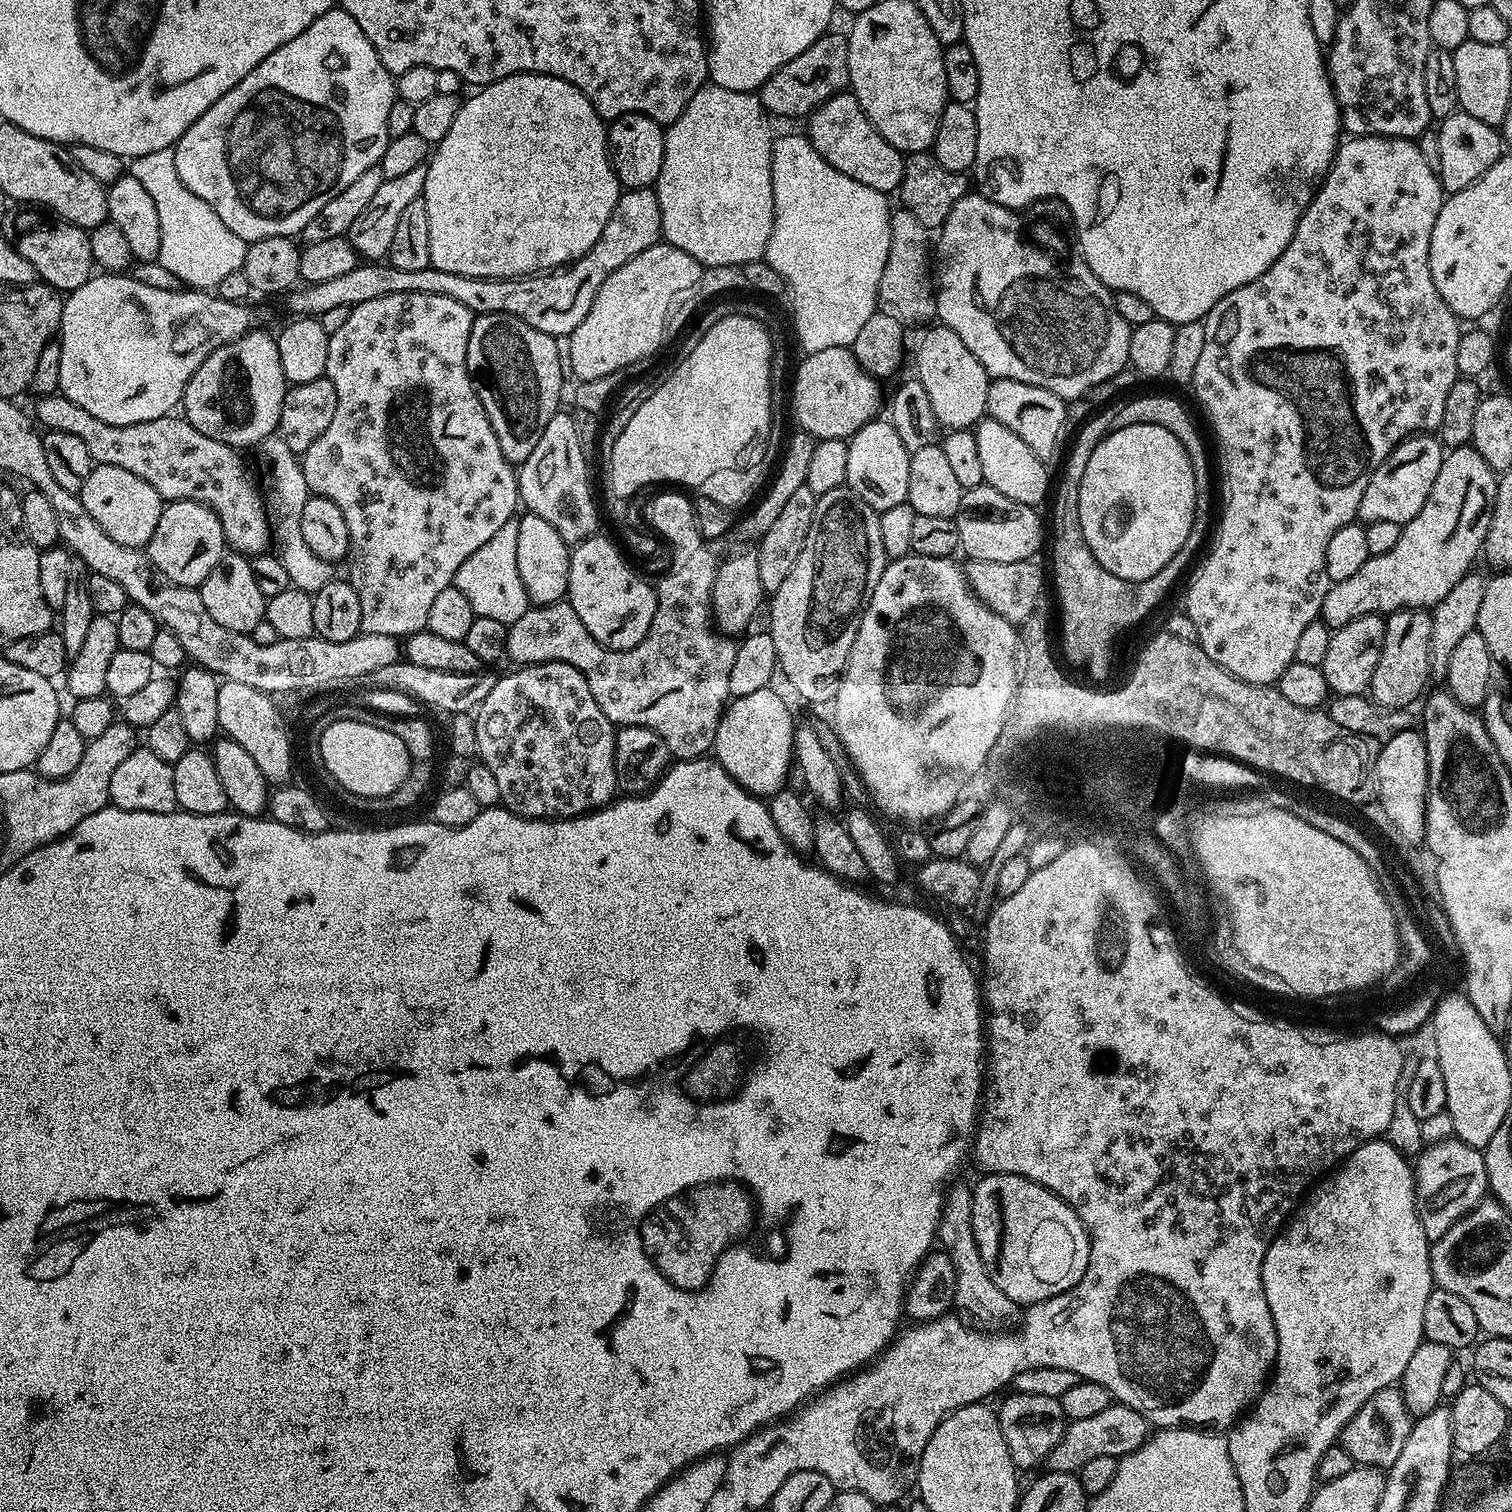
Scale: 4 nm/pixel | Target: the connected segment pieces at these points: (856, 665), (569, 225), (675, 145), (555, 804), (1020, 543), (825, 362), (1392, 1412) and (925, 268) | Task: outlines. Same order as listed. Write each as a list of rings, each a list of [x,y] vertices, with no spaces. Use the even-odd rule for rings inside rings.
[[[909,554],[899,556],[884,567],[882,578],[878,578],[878,586],[874,586],[874,594],[866,606],[860,619],[858,634],[854,638],[852,652],[848,655],[848,665],[843,670],[838,686],[838,694],[834,701],[836,709],[832,712],[831,723],[836,729],[838,738],[844,747],[847,763],[856,767],[864,788],[868,791],[870,799],[876,803],[877,813],[885,812],[892,820],[905,820],[908,826],[924,826],[927,820],[935,821],[952,811],[952,796],[965,788],[965,781],[973,777],[981,763],[985,761],[986,754],[995,745],[1002,732],[1003,722],[1006,719],[1007,706],[1015,693],[1018,677],[1018,628],[1017,625],[1006,622],[994,610],[987,608],[972,593],[968,586],[968,577],[965,569],[955,564],[952,556],[930,558]]]
[[[519,72],[513,76],[502,78],[493,84],[483,85],[479,90],[473,91],[469,100],[465,99],[458,110],[458,118],[454,118],[446,138],[439,140],[431,149],[430,155],[426,161],[426,182],[424,183],[424,194],[422,199],[426,202],[426,214],[430,218],[430,265],[438,270],[450,270],[450,274],[462,274],[463,276],[473,276],[474,278],[494,278],[495,280],[510,280],[514,276],[531,276],[533,274],[543,274],[549,270],[562,268],[566,264],[573,264],[578,258],[582,258],[586,254],[586,250],[590,250],[590,246],[594,246],[594,242],[600,240],[602,230],[606,230],[606,222],[610,222],[610,214],[614,214],[614,206],[618,202],[622,191],[622,185],[616,176],[616,171],[612,168],[612,158],[608,150],[608,128],[606,121],[601,118],[594,110],[594,106],[586,98],[586,94],[582,94],[582,90],[578,90],[570,82],[566,82],[557,76],[547,76],[541,72]]]
[[[711,82],[705,83],[703,88],[690,98],[686,110],[678,114],[673,124],[667,125],[664,134],[664,153],[662,154],[662,170],[658,174],[654,185],[654,191],[658,198],[658,206],[662,210],[662,230],[660,235],[663,243],[674,246],[678,250],[686,250],[690,258],[694,258],[705,268],[714,266],[741,266],[761,259],[767,253],[770,234],[774,226],[774,186],[772,185],[772,142],[774,131],[768,125],[769,113],[764,111],[764,104],[760,101],[756,92],[739,92],[738,90],[726,90],[722,86]]]
[[[566,662],[529,664],[517,667],[512,671],[516,672],[510,673],[509,676],[501,675],[497,679],[494,690],[490,690],[490,694],[486,694],[486,698],[474,712],[478,730],[476,756],[479,763],[485,764],[490,770],[490,774],[494,774],[494,779],[498,781],[500,804],[527,820],[569,820],[575,816],[584,816],[587,812],[599,812],[618,796],[616,759],[614,758],[616,728],[610,722],[610,718],[606,718],[606,714],[602,714],[602,706],[598,706],[598,702],[594,702],[594,694],[590,694],[590,686],[586,686],[586,678],[582,678],[582,674],[578,674],[578,670],[574,670],[574,666],[570,666]]]
[[[979,484],[977,488],[965,491],[962,502],[958,506],[956,515],[956,529],[960,539],[960,548],[965,552],[965,557],[982,562],[1022,562],[1033,559],[1040,548],[1040,543],[1045,543],[1046,528],[1040,525],[1040,516],[1035,507],[1022,502],[1014,502],[1014,498],[1006,498],[1006,494],[998,494],[989,484]]]
[[[851,347],[818,350],[807,353],[803,359],[797,368],[795,365],[796,381],[790,384],[790,406],[792,402],[792,412],[803,431],[816,440],[848,440],[881,415],[877,377],[858,366]]]
[[[1399,1387],[1383,1388],[1364,1403],[1358,1414],[1354,1414],[1354,1418],[1340,1433],[1338,1444],[1349,1452],[1357,1465],[1386,1470],[1398,1459],[1406,1438],[1410,1438],[1413,1419]]]
[[[898,208],[892,212],[890,222],[890,253],[887,254],[886,265],[882,270],[882,279],[879,282],[879,298],[877,309],[889,314],[900,324],[911,326],[911,324],[922,324],[933,319],[936,313],[935,285],[932,277],[932,246],[928,236],[929,229],[922,226],[922,222],[915,218],[912,211],[905,208]]]

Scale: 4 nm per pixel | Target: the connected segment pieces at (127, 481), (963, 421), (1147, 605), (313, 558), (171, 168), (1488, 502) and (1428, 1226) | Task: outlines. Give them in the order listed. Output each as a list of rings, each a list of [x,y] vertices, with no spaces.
[[[96,464],[78,495],[90,518],[94,518],[94,522],[98,522],[98,526],[114,538],[114,542],[138,549],[143,549],[150,542],[154,526],[158,526],[158,518],[165,506],[165,501],[160,499],[158,490],[154,490],[150,482],[142,482],[138,474],[122,470],[122,466]]]
[[[943,326],[935,327],[921,338],[920,345],[916,348],[915,379],[926,386],[926,395],[934,409],[934,418],[940,423],[941,429],[971,429],[985,419],[990,378],[982,362],[978,362],[974,354],[970,354],[970,350],[962,343],[962,338],[954,334],[954,330]]]
[[[1050,504],[1050,514],[1052,514],[1052,528],[1051,528],[1051,524],[1050,524],[1050,544],[1051,544],[1051,540],[1052,540],[1052,576],[1051,576],[1051,572],[1050,572],[1050,584],[1051,584],[1051,587],[1052,587],[1052,584],[1054,587],[1056,587],[1056,600],[1058,603],[1060,603],[1060,628],[1062,631],[1064,631],[1064,652],[1066,655],[1068,655],[1068,660],[1070,663],[1073,664],[1074,667],[1085,668],[1085,670],[1088,671],[1089,674],[1092,675],[1094,679],[1096,679],[1093,681],[1100,682],[1100,679],[1102,679],[1103,676],[1106,675],[1107,672],[1110,671],[1112,668],[1112,647],[1115,646],[1116,639],[1118,639],[1119,636],[1122,635],[1123,632],[1127,630],[1127,628],[1132,628],[1135,626],[1135,624],[1142,623],[1143,620],[1146,619],[1147,616],[1150,615],[1151,612],[1154,611],[1155,608],[1158,607],[1159,604],[1163,602],[1164,595],[1166,595],[1167,592],[1170,591],[1171,588],[1175,586],[1176,579],[1178,579],[1179,576],[1183,574],[1184,567],[1186,567],[1187,564],[1193,563],[1194,557],[1191,556],[1190,553],[1188,553],[1188,543],[1182,542],[1182,550],[1178,550],[1178,554],[1174,554],[1174,558],[1170,558],[1170,562],[1166,562],[1166,566],[1162,566],[1162,570],[1158,570],[1158,574],[1154,574],[1154,578],[1146,578],[1145,580],[1127,580],[1126,578],[1118,578],[1114,574],[1110,574],[1110,570],[1106,570],[1104,567],[1102,567],[1100,565],[1100,563],[1098,562],[1098,558],[1094,558],[1094,554],[1090,550],[1090,546],[1086,546],[1086,538],[1082,534],[1082,522],[1078,518],[1078,504]]]
[[[279,434],[269,436],[262,445],[262,451],[264,460],[268,463],[269,484],[268,492],[266,488],[266,504],[270,511],[271,523],[274,525],[274,544],[275,547],[280,547],[280,561],[282,566],[286,566],[286,574],[290,574],[292,587],[315,594],[322,590],[322,586],[326,586],[326,582],[333,580],[334,564],[331,560],[318,558],[318,554],[314,554],[314,550],[310,550],[310,546],[306,546],[302,538],[302,506],[306,506],[310,495],[306,486],[304,465],[298,459],[297,453],[292,452],[290,446],[286,446],[286,442],[282,442]]]
[[[172,148],[131,157],[130,174],[142,182],[158,209],[158,226],[162,230],[159,262],[174,274],[177,282],[192,290],[212,290],[222,278],[243,268],[249,241],[238,238],[198,194],[186,190],[182,178],[178,178]]]
[[[1471,446],[1453,448],[1430,486],[1430,498],[1409,524],[1400,529],[1398,542],[1386,554],[1369,556],[1350,578],[1332,584],[1322,602],[1319,619],[1335,630],[1354,618],[1379,616],[1400,608],[1435,608],[1462,578],[1473,571],[1490,529],[1498,476],[1486,458]]]
[[[1455,1138],[1427,1145],[1415,1157],[1414,1175],[1416,1213],[1429,1241],[1442,1238],[1442,1234],[1446,1234],[1454,1222],[1462,1219],[1472,1208],[1478,1207],[1490,1192],[1483,1151]]]

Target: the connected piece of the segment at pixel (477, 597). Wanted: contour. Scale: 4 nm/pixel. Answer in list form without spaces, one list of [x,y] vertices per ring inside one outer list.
[[[511,519],[486,542],[486,546],[478,546],[462,566],[458,566],[454,586],[466,594],[470,606],[477,616],[495,618],[496,621],[509,625],[518,622],[522,614],[530,606],[526,590],[522,586],[522,577],[518,574],[518,526]]]

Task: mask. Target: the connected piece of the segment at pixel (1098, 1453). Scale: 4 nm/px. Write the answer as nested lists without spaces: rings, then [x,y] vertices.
[[[1114,1402],[1099,1414],[1071,1421],[1065,1427],[1064,1437],[1058,1442],[1058,1446],[1054,1446],[1054,1450],[1050,1450],[1046,1461],[1047,1471],[1079,1473],[1080,1468],[1094,1458],[1129,1456],[1147,1442],[1149,1435],[1148,1419],[1138,1414],[1138,1410],[1130,1410],[1130,1406]]]

